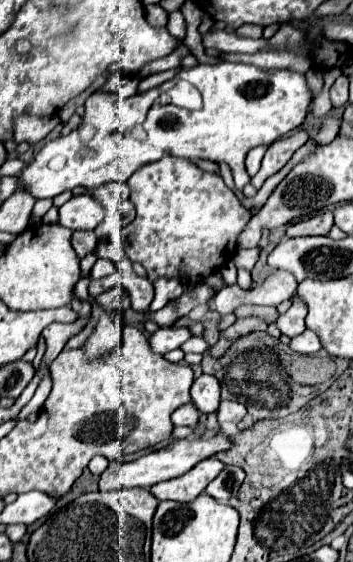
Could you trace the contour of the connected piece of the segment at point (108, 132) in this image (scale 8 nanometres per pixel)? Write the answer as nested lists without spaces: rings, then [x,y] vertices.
[[[227,60],[219,64],[199,64],[191,68],[189,83],[197,86],[197,90],[203,96],[203,106],[198,110],[179,108],[172,103],[167,90],[175,84],[175,80],[169,80],[167,86],[157,86],[145,94],[137,94],[127,100],[121,100],[117,94],[111,94],[111,92],[91,94],[85,100],[85,114],[81,116],[79,128],[75,128],[67,136],[47,142],[41,148],[41,152],[17,174],[19,188],[27,190],[35,200],[55,198],[63,194],[65,190],[73,190],[77,186],[93,192],[95,188],[107,182],[127,182],[129,176],[139,166],[155,162],[157,158],[163,158],[167,154],[167,156],[177,156],[191,162],[195,160],[211,160],[215,164],[225,162],[231,168],[235,188],[243,190],[243,186],[249,182],[249,176],[243,164],[247,152],[255,146],[263,146],[263,144],[269,146],[277,138],[301,126],[305,122],[305,116],[309,114],[309,104],[313,100],[307,80],[299,72],[263,70],[251,64],[237,64],[237,62],[227,62]]]

